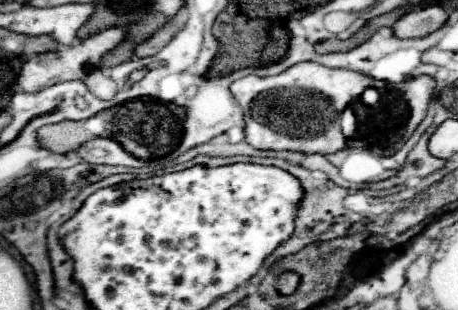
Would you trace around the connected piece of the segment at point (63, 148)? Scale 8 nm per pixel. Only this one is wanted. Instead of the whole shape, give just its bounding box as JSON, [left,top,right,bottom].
[37,122,93,154]

